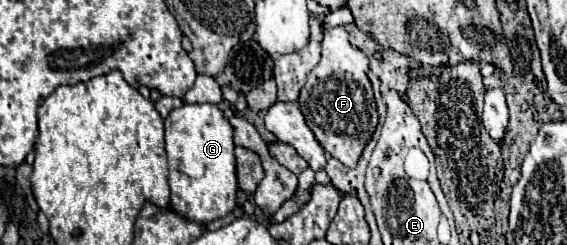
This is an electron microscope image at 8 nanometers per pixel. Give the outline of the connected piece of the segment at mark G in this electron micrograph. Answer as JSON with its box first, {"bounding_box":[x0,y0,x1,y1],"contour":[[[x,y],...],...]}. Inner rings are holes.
{"bounding_box":[165,104,237,224],"contour":[[[183,104],[165,118],[165,152],[169,162],[171,206],[181,216],[207,224],[235,208],[237,176],[233,128],[215,104]]]}

